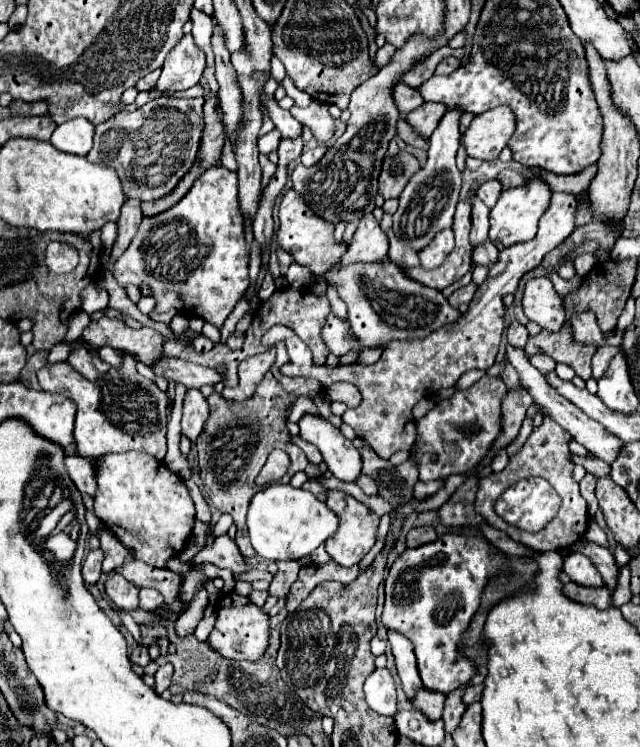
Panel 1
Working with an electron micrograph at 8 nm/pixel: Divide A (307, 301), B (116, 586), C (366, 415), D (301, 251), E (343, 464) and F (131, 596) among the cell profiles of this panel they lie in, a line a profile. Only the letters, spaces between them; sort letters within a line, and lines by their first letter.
A
B F
C
D
E

